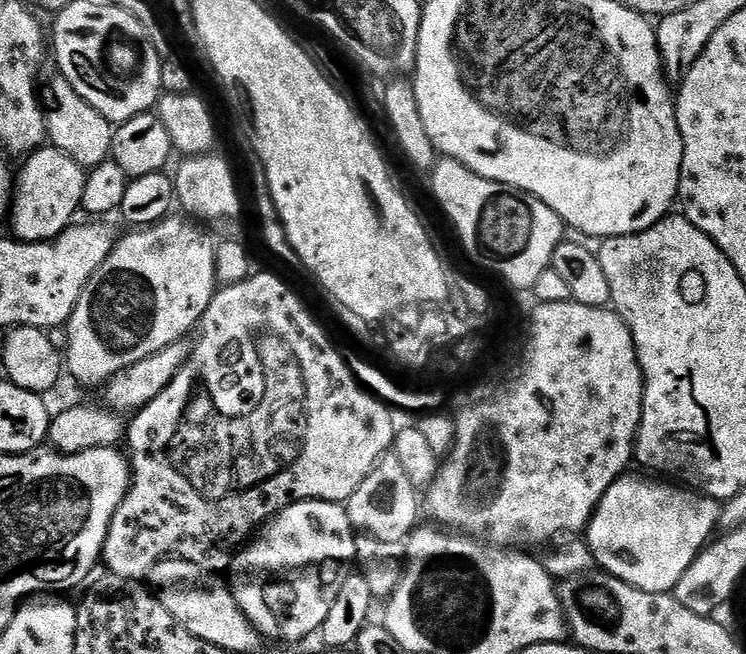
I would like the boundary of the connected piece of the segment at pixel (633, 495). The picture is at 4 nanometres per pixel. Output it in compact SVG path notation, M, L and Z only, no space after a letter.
M625 474L606 490L602 502L596 507L592 521L586 529L586 543L596 556L596 563L611 576L617 576L622 582L647 592L671 593L676 584L686 574L694 558L704 551L713 539L720 523L721 501L711 496L689 490L684 486L673 486L671 483L659 484L659 479L643 480L640 476Z

